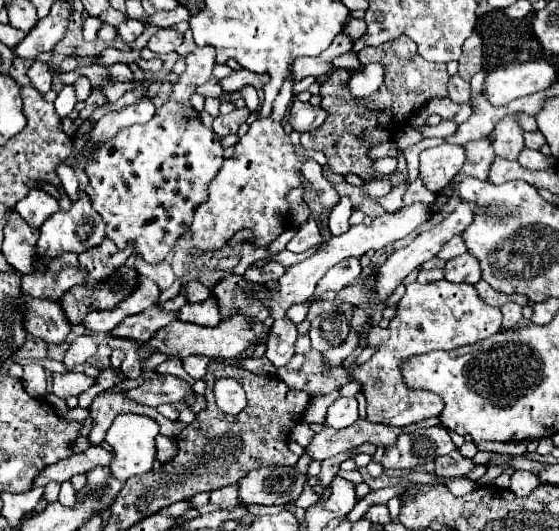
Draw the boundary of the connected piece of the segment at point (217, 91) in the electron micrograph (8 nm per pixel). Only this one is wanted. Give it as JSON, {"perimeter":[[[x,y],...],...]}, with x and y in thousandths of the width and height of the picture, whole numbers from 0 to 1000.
{"perimeter":[[[372,151],[372,154],[361,158],[361,166],[354,166],[351,173],[365,177],[365,181],[379,181],[379,185],[394,185],[394,181],[397,181],[397,166],[390,162],[386,151]]]}

